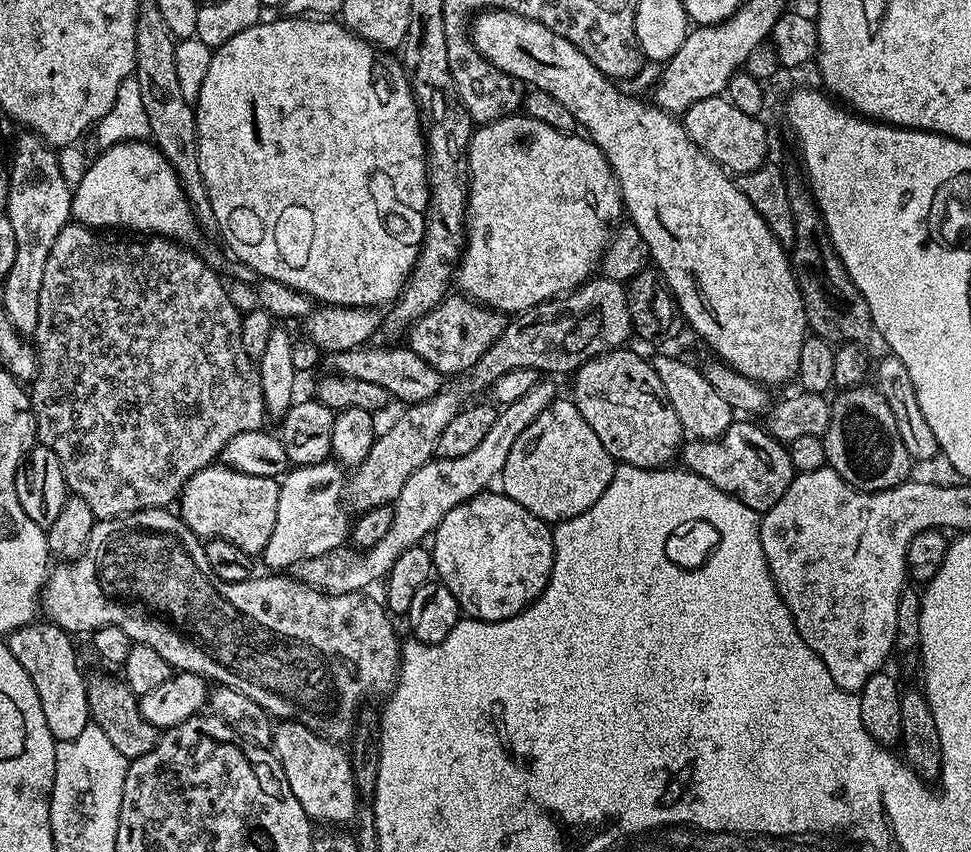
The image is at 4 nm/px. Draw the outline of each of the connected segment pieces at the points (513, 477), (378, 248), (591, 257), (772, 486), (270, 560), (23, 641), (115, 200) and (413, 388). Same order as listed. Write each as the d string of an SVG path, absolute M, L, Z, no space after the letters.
M557 398L518 434L514 446L510 446L510 458L506 458L502 473L502 491L539 520L569 520L590 510L602 498L616 466L617 461L598 442L598 434L590 430L586 418L578 414L571 399Z
M285 18L286 20L265 19L259 24L250 26L250 30L242 30L242 34L234 34L230 42L226 42L222 47L215 49L210 58L210 70L206 70L206 82L202 82L202 90L198 94L194 111L196 113L196 141L198 142L198 162L202 170L204 185L210 198L210 206L214 210L215 227L220 227L220 232L224 235L224 240L228 243L228 248L249 268L252 272L257 272L257 277L274 282L282 282L302 294L306 294L314 302L321 305L337 304L343 308L375 308L379 309L380 304L388 306L395 301L408 282L408 277L412 275L412 267L416 264L416 259L420 256L420 245L424 242L424 221L428 210L428 145L424 143L424 129L422 127L422 117L420 105L416 103L416 96L412 93L412 85L408 74L404 70L403 63L396 60L395 55L385 54L378 50L373 44L368 44L360 36L356 36L349 28L345 28L343 23L332 18Z
M527 114L504 116L489 124L481 124L473 131L472 141L468 143L468 211L466 213L466 243L460 257L460 267L456 269L455 283L460 284L459 291L470 300L493 308L495 312L519 314L529 312L534 306L545 304L547 300L555 300L557 296L572 292L579 288L585 280L593 275L594 270L601 267L601 260L609 249L608 231L612 223L622 216L620 187L616 181L610 162L606 162L606 154L588 139L587 135L576 136L572 132L560 132L554 126L546 126L546 122L538 122Z
M748 418L733 419L718 440L689 439L682 448L682 464L687 471L706 478L706 482L718 486L718 490L736 496L738 502L763 514L786 494L794 469L787 447L761 425L760 429L751 422Z
M336 462L296 466L280 480L278 518L274 518L274 534L270 534L262 553L266 567L291 569L299 560L337 551L343 545L340 543L349 539L350 516L344 501L346 476L340 471L341 465Z
M33 622L7 633L6 643L14 658L22 662L26 674L30 674L34 690L38 690L38 702L42 702L42 714L46 714L46 726L50 726L52 737L58 742L78 738L90 723L86 676L80 673L73 637L56 624L40 623Z
M128 140L125 144L115 144L103 149L101 156L89 166L80 181L75 181L72 194L71 219L88 228L108 230L104 228L129 228L129 233L149 236L166 236L170 240L178 240L181 244L196 246L200 240L201 225L196 213L192 211L192 203L186 198L184 188L180 184L178 174L155 143L144 140Z
M365 346L363 348L355 348L349 352L334 352L327 357L328 364L333 373L337 376L345 376L346 378L363 378L365 382L374 382L378 386L382 386L388 392L389 397L401 400L401 405L411 406L420 404L424 400L431 400L442 387L441 373L435 372L429 364L422 358L418 358L418 354L414 354L411 348L401 346L401 348L372 348L373 346Z

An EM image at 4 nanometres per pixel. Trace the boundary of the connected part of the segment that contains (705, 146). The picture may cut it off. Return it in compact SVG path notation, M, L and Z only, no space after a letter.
M721 94L714 98L702 98L702 102L694 102L682 114L682 123L686 134L715 164L732 174L753 172L761 168L769 159L768 156L768 132L764 129L763 119L742 114L738 106L734 106L727 95Z

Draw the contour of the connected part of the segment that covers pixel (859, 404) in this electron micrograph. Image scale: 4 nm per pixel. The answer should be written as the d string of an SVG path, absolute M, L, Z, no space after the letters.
M872 386L846 388L835 394L837 396L832 396L830 400L832 413L829 426L822 437L827 467L833 468L851 488L857 488L860 492L890 490L909 479L911 472L908 471L914 467L914 461L902 442L902 434L898 434L898 422L894 422L894 410L890 410L890 402L886 402L884 395Z

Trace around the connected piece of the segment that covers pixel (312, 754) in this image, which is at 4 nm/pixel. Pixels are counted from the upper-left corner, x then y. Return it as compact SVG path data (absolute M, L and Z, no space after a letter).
M285 720L273 727L270 748L286 774L286 782L290 782L290 790L294 790L294 798L298 798L309 820L321 820L324 826L348 826L355 821L358 793L352 774L352 758L345 749L344 752L340 749L343 747L339 743L319 736L294 720Z

